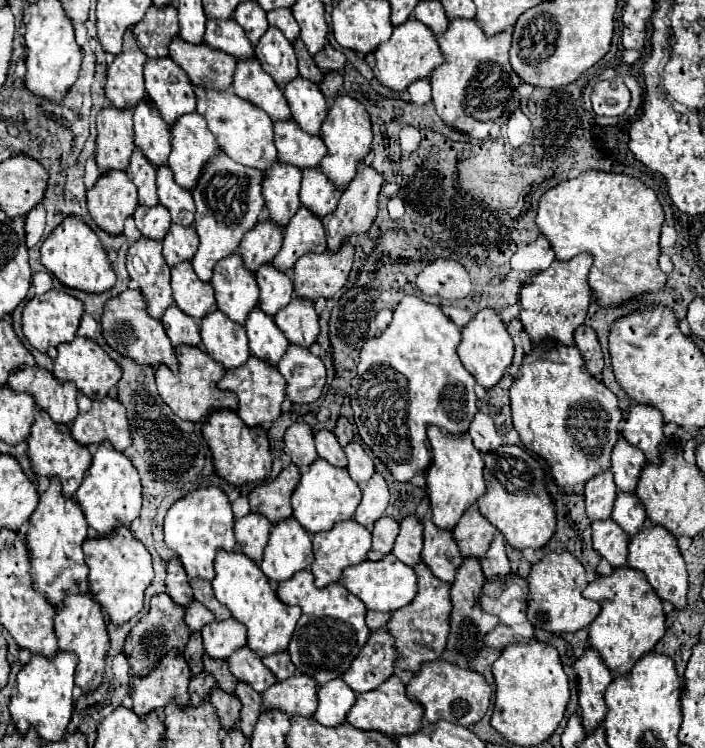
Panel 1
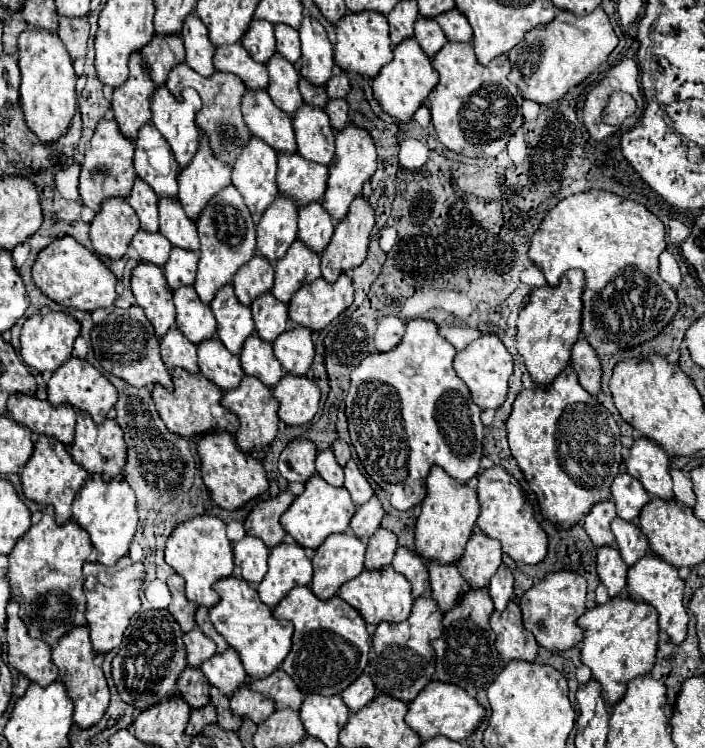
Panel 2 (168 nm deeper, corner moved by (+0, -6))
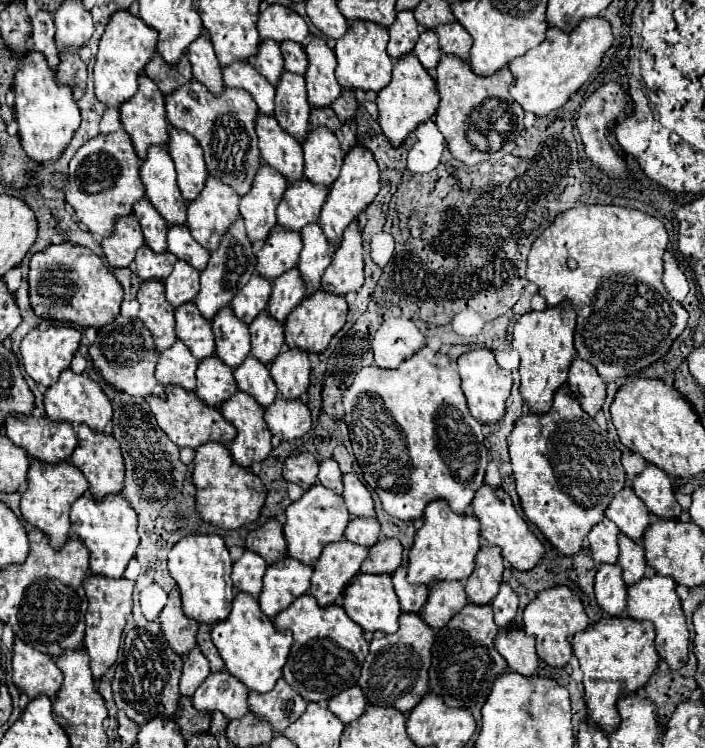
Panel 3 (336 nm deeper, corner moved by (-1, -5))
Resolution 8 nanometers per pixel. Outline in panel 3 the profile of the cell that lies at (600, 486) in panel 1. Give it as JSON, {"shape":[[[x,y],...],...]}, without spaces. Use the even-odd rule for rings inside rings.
{"shape":[[[602,518],[602,522],[598,522],[590,534],[588,534],[588,542],[590,542],[590,550],[592,550],[592,558],[600,564],[614,564],[618,558],[618,544],[616,544],[616,536],[618,536],[618,526],[610,520],[610,518]]]}

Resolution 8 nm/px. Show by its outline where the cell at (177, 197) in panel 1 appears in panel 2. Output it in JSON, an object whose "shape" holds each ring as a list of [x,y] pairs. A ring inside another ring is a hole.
{"shape":[[[159,199],[159,231],[169,239],[173,247],[181,247],[187,251],[199,251],[197,227],[185,215],[183,207],[173,199]]]}

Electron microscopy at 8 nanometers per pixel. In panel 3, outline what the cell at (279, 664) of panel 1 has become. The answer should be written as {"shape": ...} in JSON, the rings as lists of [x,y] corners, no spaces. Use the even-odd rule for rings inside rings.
{"shape":[[[280,678],[270,692],[260,694],[252,690],[248,696],[248,708],[260,718],[268,718],[274,732],[282,732],[306,710],[306,700]]]}

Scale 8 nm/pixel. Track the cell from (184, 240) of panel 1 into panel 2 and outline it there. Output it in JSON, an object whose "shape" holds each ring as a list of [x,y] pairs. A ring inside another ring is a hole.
{"shape":[[[171,249],[171,257],[165,263],[165,277],[167,277],[167,285],[169,289],[177,289],[183,285],[193,285],[195,281],[195,273],[197,273],[197,261],[199,257],[193,251],[185,251],[185,249]]]}

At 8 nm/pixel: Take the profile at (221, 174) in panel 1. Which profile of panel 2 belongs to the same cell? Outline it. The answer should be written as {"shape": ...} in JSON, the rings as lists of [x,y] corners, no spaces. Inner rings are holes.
{"shape":[[[235,185],[223,189],[213,201],[205,207],[197,221],[201,249],[199,249],[199,271],[195,279],[195,291],[205,305],[213,301],[217,291],[233,281],[233,275],[255,255],[255,223],[249,209],[243,203],[243,197]]]}

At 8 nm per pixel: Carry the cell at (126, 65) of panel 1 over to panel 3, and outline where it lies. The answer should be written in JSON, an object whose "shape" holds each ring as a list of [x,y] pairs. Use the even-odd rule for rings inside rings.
{"shape":[[[144,74],[138,76],[138,92],[120,106],[120,120],[140,158],[146,158],[146,146],[168,142],[164,94]]]}

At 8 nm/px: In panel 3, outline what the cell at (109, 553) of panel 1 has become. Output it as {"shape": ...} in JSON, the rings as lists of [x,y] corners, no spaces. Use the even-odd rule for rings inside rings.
{"shape":[[[88,574],[84,580],[84,590],[88,596],[88,614],[86,614],[86,638],[84,646],[90,654],[90,668],[94,678],[104,676],[104,672],[114,664],[120,648],[122,630],[126,626],[126,618],[132,612],[132,590],[134,582],[126,578],[106,578],[100,574]]]}

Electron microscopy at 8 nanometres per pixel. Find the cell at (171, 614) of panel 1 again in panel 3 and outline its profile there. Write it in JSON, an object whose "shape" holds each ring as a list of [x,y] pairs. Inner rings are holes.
{"shape":[[[158,620],[128,630],[122,640],[122,648],[116,660],[116,674],[112,682],[116,706],[138,724],[146,724],[150,718],[156,716],[174,716],[180,698],[178,680],[182,674],[182,664],[184,658],[178,652],[170,650]]]}

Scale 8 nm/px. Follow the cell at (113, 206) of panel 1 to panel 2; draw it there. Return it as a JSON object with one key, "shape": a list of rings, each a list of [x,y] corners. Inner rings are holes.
{"shape":[[[105,199],[91,223],[91,243],[97,255],[121,259],[137,231],[139,219],[131,205],[125,199]]]}

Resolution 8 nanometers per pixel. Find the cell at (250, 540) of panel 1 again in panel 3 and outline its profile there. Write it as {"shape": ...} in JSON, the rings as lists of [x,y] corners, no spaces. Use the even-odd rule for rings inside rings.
{"shape":[[[244,550],[240,560],[234,562],[234,570],[232,570],[234,586],[256,598],[262,590],[262,578],[264,578],[266,566],[268,566],[266,560],[260,558],[256,552]]]}

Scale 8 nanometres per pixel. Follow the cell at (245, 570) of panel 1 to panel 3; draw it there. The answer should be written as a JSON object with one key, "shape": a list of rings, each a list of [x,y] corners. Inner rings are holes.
{"shape":[[[238,592],[232,600],[230,616],[212,626],[212,642],[224,658],[230,674],[234,674],[250,690],[268,692],[278,678],[282,678],[282,666],[286,664],[292,646],[292,634],[276,630],[272,620],[260,610],[260,604],[254,596]]]}

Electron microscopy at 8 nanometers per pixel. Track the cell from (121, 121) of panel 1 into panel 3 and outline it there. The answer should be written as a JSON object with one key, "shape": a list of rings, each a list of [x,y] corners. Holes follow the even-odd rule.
{"shape":[[[124,130],[118,132],[110,132],[110,134],[98,134],[92,140],[88,140],[70,160],[70,190],[66,192],[66,202],[72,204],[72,208],[78,214],[78,220],[94,234],[106,238],[112,232],[112,224],[116,216],[126,216],[132,212],[132,206],[138,198],[144,198],[144,186],[138,174],[138,162],[140,158],[134,152],[132,140]]]}

